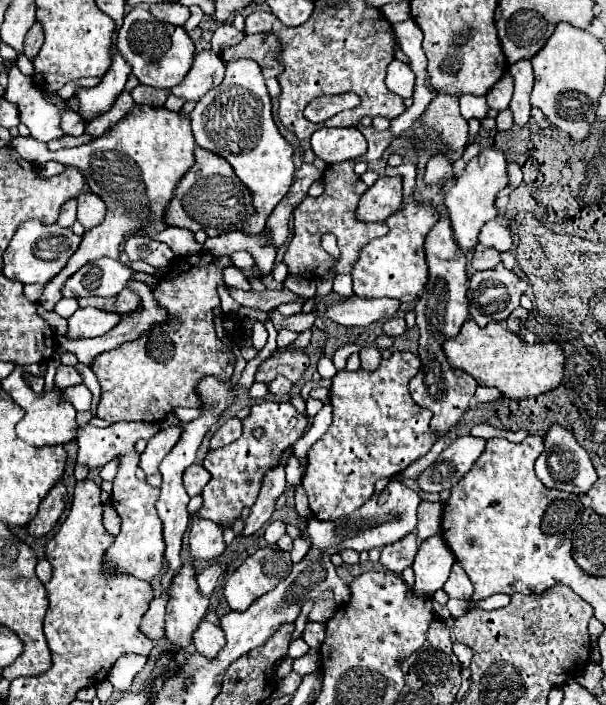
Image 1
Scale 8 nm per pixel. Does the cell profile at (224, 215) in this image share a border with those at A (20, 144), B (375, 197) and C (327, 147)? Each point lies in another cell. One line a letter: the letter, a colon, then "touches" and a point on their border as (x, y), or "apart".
A: touches (176, 187)
B: apart
C: apart

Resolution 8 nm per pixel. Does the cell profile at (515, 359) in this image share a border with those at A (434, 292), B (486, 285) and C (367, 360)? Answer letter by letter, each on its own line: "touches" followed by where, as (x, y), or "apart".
A: touches (448, 362)
B: touches (487, 323)
C: apart

